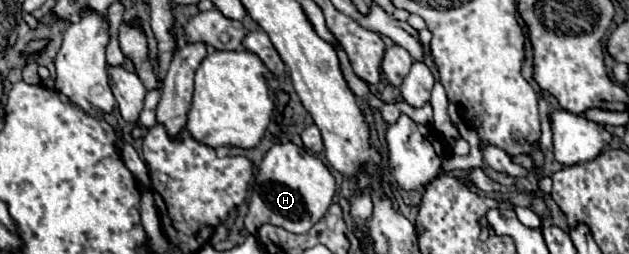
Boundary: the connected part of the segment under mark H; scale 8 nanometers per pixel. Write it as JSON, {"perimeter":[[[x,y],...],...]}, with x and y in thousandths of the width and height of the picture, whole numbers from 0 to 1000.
{"perimeter":[[[466,559],[437,567],[418,614],[405,724],[396,732],[396,835],[390,850],[390,898],[405,921],[415,882],[437,882],[472,921],[491,913],[526,811],[529,764],[533,701],[504,614],[482,598]]]}

